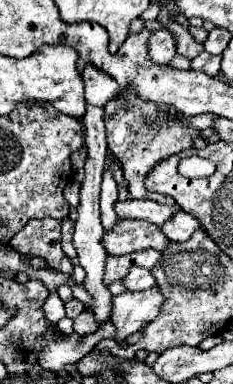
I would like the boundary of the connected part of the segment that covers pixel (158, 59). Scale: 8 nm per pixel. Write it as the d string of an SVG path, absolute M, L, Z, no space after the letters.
M157 30L147 40L147 58L155 64L167 64L177 54L175 40L169 30Z

